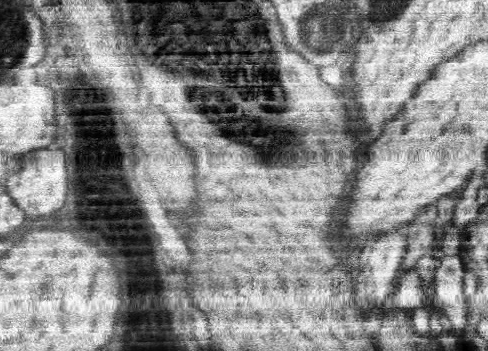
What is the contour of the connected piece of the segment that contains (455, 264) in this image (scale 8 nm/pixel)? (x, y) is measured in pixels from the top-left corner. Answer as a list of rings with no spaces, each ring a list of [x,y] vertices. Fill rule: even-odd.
[[[456,253],[441,255],[441,264],[434,274],[434,305],[448,314],[455,332],[468,326],[468,300],[462,289],[465,272],[461,256]]]

